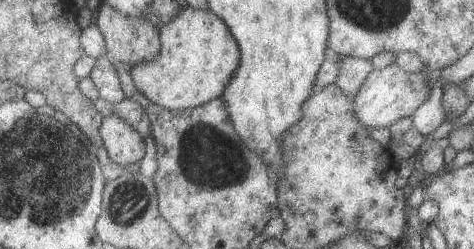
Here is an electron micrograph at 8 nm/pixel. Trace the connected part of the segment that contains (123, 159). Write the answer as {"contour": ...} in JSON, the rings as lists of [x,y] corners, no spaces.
{"contour":[[[114,113],[101,127],[111,159],[121,166],[134,165],[146,155],[146,139],[133,125]]]}

